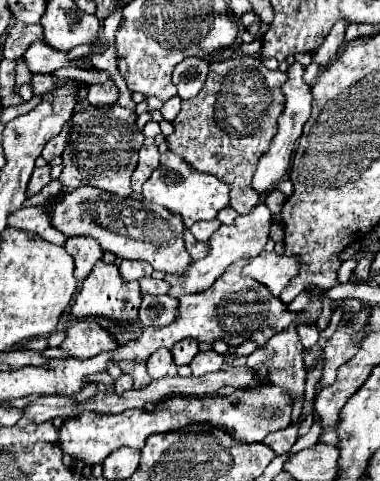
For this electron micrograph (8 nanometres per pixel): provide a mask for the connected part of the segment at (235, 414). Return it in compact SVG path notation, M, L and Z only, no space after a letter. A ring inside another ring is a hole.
M264 385L258 389L238 389L228 397L182 397L174 395L158 403L152 411L146 409L126 409L118 415L100 415L84 411L76 419L68 419L60 427L58 447L68 453L72 459L82 461L86 465L102 463L112 451L120 447L142 449L146 439L154 433L170 433L180 431L192 423L206 423L210 427L220 427L228 431L234 439L242 443L260 443L268 433L286 429L292 423L292 397L284 393L280 387Z

